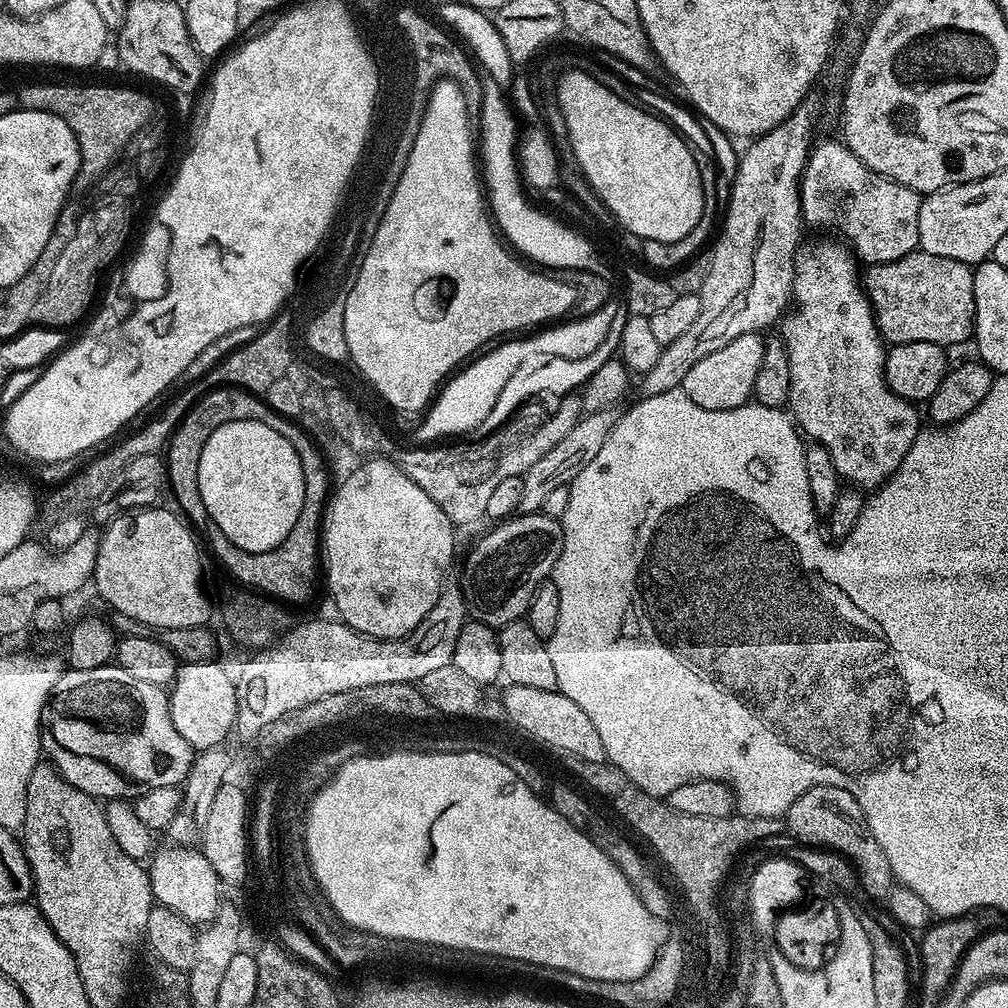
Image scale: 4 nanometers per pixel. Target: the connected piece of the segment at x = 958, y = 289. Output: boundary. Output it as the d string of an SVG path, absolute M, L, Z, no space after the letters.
M915 251L885 264L869 264L862 276L880 335L889 345L934 342L951 346L971 337L976 322L974 282L969 265L954 258Z

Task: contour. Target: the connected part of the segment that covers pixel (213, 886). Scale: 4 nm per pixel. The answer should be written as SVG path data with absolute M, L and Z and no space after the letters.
M167 846L155 853L147 865L148 877L152 880L152 895L162 908L174 910L193 926L207 926L212 923L222 907L220 889L222 883L203 853L192 846Z

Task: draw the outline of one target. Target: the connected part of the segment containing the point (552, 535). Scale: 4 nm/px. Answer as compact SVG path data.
M517 514L492 526L465 558L464 573L458 577L469 617L497 630L521 619L536 587L551 577L552 567L562 554L563 541L564 525L555 516Z

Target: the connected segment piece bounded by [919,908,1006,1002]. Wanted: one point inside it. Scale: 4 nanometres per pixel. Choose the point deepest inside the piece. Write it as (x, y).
(945, 941)

